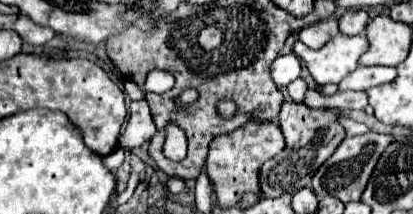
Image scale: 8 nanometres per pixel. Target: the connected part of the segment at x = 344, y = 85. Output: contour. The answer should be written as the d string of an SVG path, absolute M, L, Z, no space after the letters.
M358 66L354 72L350 72L340 84L340 90L368 90L380 84L386 84L396 78L396 68L386 66Z

